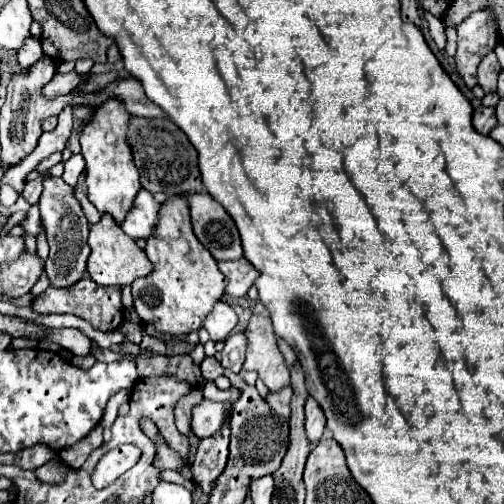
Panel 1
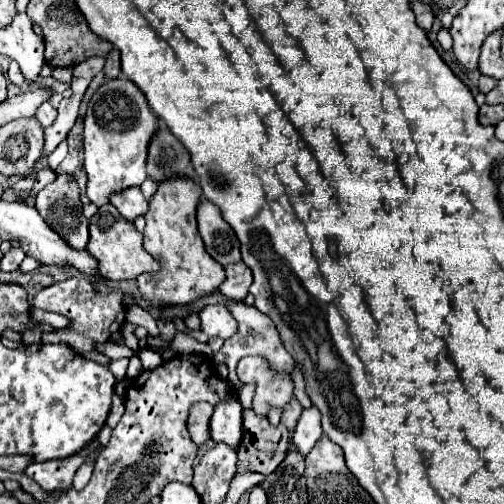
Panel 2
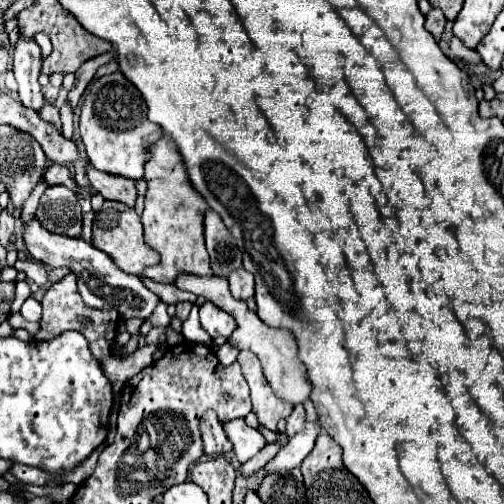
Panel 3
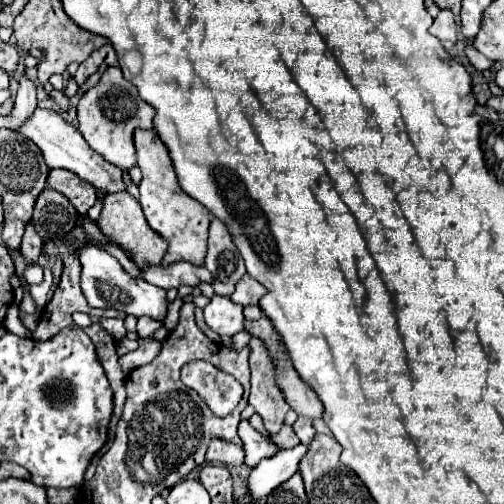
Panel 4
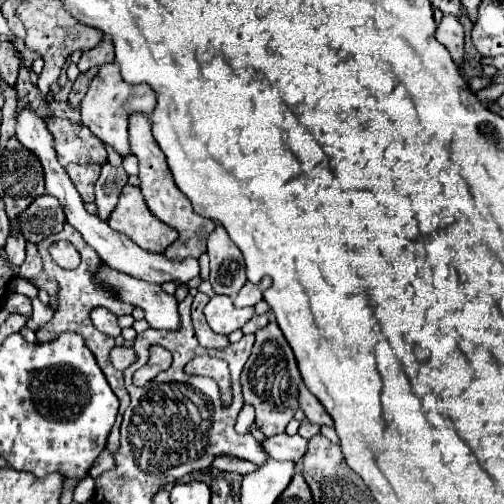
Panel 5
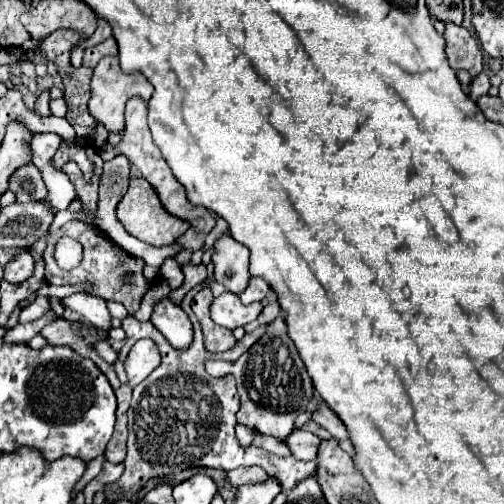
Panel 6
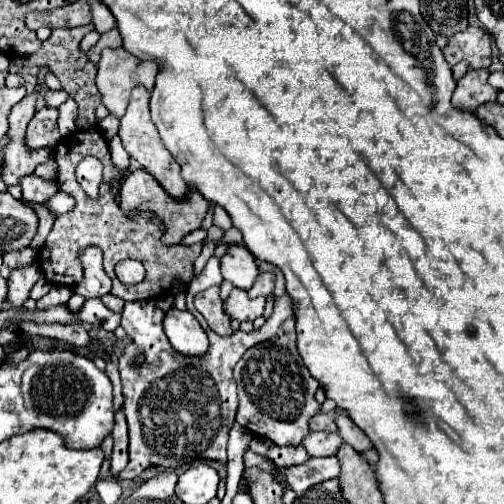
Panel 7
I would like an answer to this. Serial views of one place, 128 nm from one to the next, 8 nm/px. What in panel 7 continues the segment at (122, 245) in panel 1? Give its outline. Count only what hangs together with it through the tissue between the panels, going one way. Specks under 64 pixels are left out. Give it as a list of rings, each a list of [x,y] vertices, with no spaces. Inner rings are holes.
[[[138,168],[138,170],[130,172],[130,174],[124,178],[124,182],[122,182],[120,206],[122,206],[126,212],[130,212],[130,210],[134,210],[134,208],[138,208],[138,210],[152,210],[152,212],[154,212],[158,218],[162,218],[164,224],[166,224],[166,234],[162,236],[164,244],[180,244],[186,234],[190,234],[192,230],[196,230],[196,228],[202,226],[202,220],[204,220],[204,216],[206,216],[206,212],[208,212],[210,202],[208,202],[196,188],[190,188],[184,198],[178,198],[178,200],[176,200],[176,198],[172,198],[172,196],[160,186],[160,182],[158,182],[154,176],[150,176],[144,168]]]

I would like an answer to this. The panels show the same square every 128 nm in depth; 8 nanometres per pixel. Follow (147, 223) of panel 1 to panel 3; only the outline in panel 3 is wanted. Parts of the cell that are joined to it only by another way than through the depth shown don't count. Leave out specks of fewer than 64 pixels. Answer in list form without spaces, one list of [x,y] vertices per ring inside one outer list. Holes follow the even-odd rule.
[[[86,160],[86,174],[88,174],[88,180],[90,180],[92,188],[98,194],[102,194],[106,200],[118,200],[118,202],[124,202],[128,206],[134,206],[136,188],[134,188],[132,180],[128,180],[124,176],[100,172],[88,160]]]

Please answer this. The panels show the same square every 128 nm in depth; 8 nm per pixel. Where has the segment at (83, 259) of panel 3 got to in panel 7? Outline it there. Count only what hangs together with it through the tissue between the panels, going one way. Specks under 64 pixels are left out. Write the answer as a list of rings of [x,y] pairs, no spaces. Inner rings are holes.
[[[172,306],[164,318],[164,332],[170,344],[184,356],[202,356],[208,352],[208,336],[190,312],[180,312]]]

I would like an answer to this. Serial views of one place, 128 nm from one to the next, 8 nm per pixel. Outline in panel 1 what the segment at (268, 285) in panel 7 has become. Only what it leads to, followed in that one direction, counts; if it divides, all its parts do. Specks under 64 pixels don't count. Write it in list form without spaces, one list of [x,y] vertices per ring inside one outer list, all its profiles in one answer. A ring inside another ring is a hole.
[[[244,258],[234,260],[234,262],[220,262],[218,266],[220,266],[220,272],[228,278],[226,294],[230,294],[234,298],[246,296],[248,288],[258,278],[256,268],[252,268],[252,264],[248,264],[248,260],[244,260]]]

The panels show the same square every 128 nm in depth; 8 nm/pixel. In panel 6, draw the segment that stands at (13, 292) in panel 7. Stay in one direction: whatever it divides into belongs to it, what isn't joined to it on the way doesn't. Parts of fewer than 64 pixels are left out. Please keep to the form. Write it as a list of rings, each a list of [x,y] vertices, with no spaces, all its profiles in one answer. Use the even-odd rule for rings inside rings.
[[[28,250],[20,252],[14,260],[4,266],[4,280],[10,284],[20,284],[34,274],[34,258]]]

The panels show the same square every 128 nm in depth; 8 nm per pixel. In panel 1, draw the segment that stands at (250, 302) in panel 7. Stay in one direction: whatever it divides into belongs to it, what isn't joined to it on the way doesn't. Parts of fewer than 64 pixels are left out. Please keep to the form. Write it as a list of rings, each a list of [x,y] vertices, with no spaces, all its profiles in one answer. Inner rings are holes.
[[[218,302],[214,306],[214,310],[206,316],[204,328],[210,332],[210,338],[216,342],[216,340],[226,340],[230,336],[230,332],[234,330],[236,322],[238,322],[238,318],[236,318],[236,312],[232,310],[232,306],[226,302]]]

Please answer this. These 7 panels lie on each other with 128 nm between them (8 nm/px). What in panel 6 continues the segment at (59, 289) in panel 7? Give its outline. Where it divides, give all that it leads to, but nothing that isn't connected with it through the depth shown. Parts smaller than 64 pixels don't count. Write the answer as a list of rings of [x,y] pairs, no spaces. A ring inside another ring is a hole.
[[[82,292],[82,294],[72,294],[68,298],[62,298],[60,304],[66,306],[66,308],[72,308],[80,316],[84,316],[90,324],[94,324],[102,330],[108,330],[110,314],[108,314],[106,302],[102,298],[96,298],[96,296],[90,296],[86,292]],[[38,296],[30,306],[26,306],[22,312],[20,312],[20,318],[18,322],[24,324],[24,322],[34,322],[38,320],[40,316],[44,316],[46,312],[50,312],[52,306],[50,306],[50,298],[48,296]]]

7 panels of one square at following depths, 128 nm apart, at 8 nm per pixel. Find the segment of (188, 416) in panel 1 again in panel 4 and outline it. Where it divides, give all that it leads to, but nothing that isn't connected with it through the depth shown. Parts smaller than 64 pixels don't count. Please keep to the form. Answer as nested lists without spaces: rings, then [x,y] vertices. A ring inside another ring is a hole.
[[[212,440],[212,444],[208,446],[208,452],[206,452],[206,462],[242,466],[244,450],[236,448],[234,444],[224,444],[224,440]]]

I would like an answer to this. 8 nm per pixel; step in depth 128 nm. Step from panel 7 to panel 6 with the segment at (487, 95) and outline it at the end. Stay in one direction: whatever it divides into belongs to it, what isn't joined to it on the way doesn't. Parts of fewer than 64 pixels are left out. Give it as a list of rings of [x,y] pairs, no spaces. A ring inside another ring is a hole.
[[[478,74],[474,80],[472,80],[472,84],[470,84],[470,98],[472,100],[478,100],[480,96],[484,96],[484,94],[488,94],[488,90],[490,90],[490,78],[488,78],[488,74]]]

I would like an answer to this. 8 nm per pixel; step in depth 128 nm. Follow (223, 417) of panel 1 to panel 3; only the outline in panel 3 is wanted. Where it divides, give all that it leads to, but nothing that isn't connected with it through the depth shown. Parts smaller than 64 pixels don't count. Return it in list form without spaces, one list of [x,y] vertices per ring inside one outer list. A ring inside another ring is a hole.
[[[242,418],[224,424],[224,432],[228,432],[228,438],[234,444],[234,454],[242,464],[248,462],[262,448],[262,434],[250,428]]]

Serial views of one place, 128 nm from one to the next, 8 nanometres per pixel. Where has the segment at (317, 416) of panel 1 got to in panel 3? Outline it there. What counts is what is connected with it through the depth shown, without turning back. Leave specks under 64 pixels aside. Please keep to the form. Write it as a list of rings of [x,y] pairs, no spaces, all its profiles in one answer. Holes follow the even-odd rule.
[[[306,422],[304,432],[298,432],[296,436],[290,438],[290,442],[266,464],[266,474],[284,474],[294,470],[296,466],[302,464],[302,460],[310,454],[314,448],[314,440],[318,436],[320,428],[316,424]]]

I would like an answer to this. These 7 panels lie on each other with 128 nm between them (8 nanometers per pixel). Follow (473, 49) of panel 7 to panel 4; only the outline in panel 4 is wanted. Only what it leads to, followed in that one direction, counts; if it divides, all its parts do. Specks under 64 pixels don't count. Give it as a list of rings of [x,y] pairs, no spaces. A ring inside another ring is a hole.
[[[440,10],[438,18],[430,26],[430,34],[434,34],[446,50],[452,50],[456,46],[456,24],[454,24],[454,14]]]

